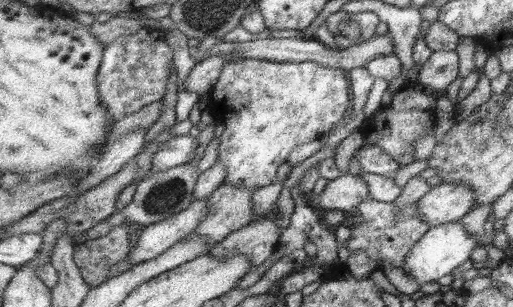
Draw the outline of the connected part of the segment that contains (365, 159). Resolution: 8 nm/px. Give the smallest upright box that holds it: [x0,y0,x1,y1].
[350,144,402,177]

